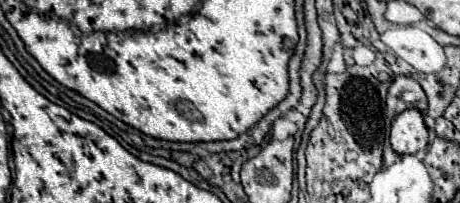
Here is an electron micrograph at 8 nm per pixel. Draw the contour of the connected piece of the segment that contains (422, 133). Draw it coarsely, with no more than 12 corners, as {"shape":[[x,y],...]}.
{"shape":[[417,109],[391,125],[391,147],[415,155],[429,145],[429,131]]}

